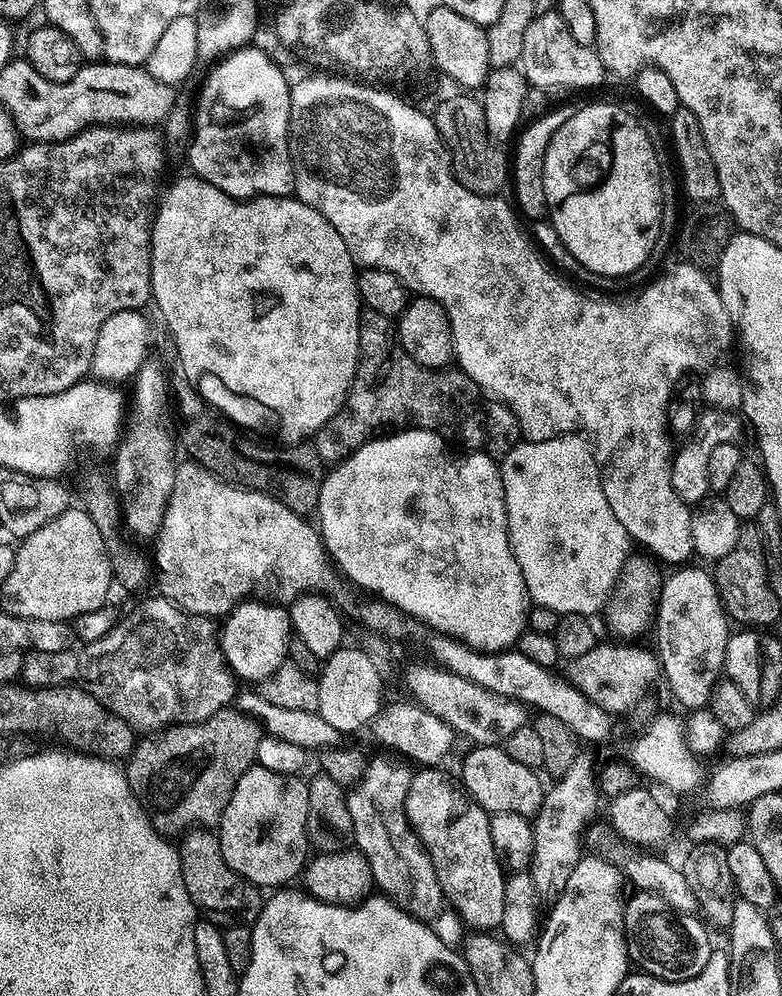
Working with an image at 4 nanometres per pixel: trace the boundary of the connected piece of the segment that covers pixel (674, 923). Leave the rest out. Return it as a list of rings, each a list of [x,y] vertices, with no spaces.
[[[637,891],[636,897],[629,899],[624,906],[624,941],[628,944],[629,961],[637,969],[643,970],[659,980],[689,980],[694,978],[706,966],[714,944],[708,941],[708,932],[695,919],[695,915],[686,912],[675,912],[660,896],[649,892]]]

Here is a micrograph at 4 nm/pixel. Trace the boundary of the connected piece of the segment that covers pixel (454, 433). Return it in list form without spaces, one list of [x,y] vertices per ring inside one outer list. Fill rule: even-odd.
[[[361,311],[360,360],[356,364],[356,373],[348,388],[348,395],[344,397],[343,408],[316,431],[315,452],[325,465],[335,466],[358,451],[368,440],[375,440],[389,430],[421,428],[436,432],[453,445],[461,444],[468,452],[485,452],[487,456],[503,458],[518,442],[516,415],[503,402],[487,395],[466,373],[450,371],[423,368],[410,354],[406,354],[406,350],[402,350],[397,329],[389,317],[377,312]]]

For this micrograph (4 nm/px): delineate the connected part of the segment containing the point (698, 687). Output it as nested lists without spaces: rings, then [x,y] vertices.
[[[680,566],[669,571],[664,576],[664,585],[660,591],[660,601],[656,607],[654,621],[654,636],[656,645],[654,651],[660,661],[662,680],[668,683],[672,696],[685,710],[708,707],[711,690],[716,681],[722,676],[724,659],[726,658],[726,642],[730,635],[730,617],[724,611],[724,604],[720,601],[720,591],[716,588],[713,573],[704,568],[688,568]]]

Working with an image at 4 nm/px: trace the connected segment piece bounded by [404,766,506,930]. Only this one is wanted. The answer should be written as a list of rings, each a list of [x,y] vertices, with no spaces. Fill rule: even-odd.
[[[424,766],[413,775],[404,803],[408,824],[428,852],[450,908],[452,904],[472,930],[499,929],[506,872],[494,854],[494,842],[490,842],[489,813],[444,770],[440,766]]]

